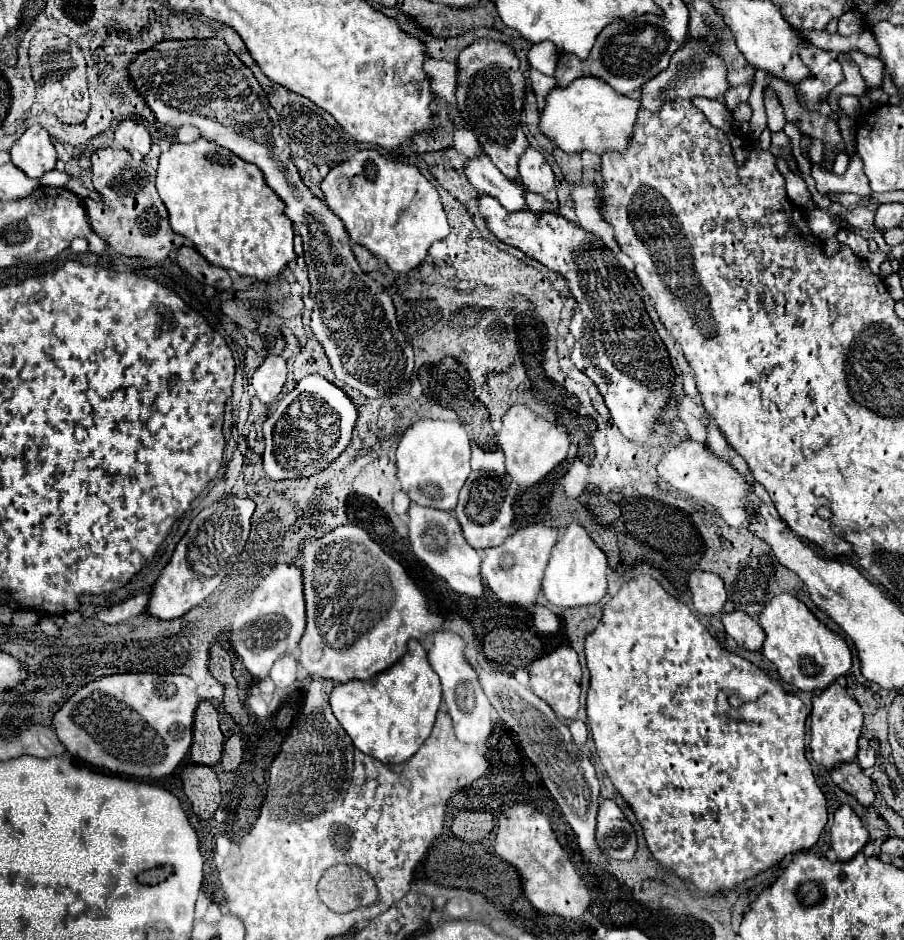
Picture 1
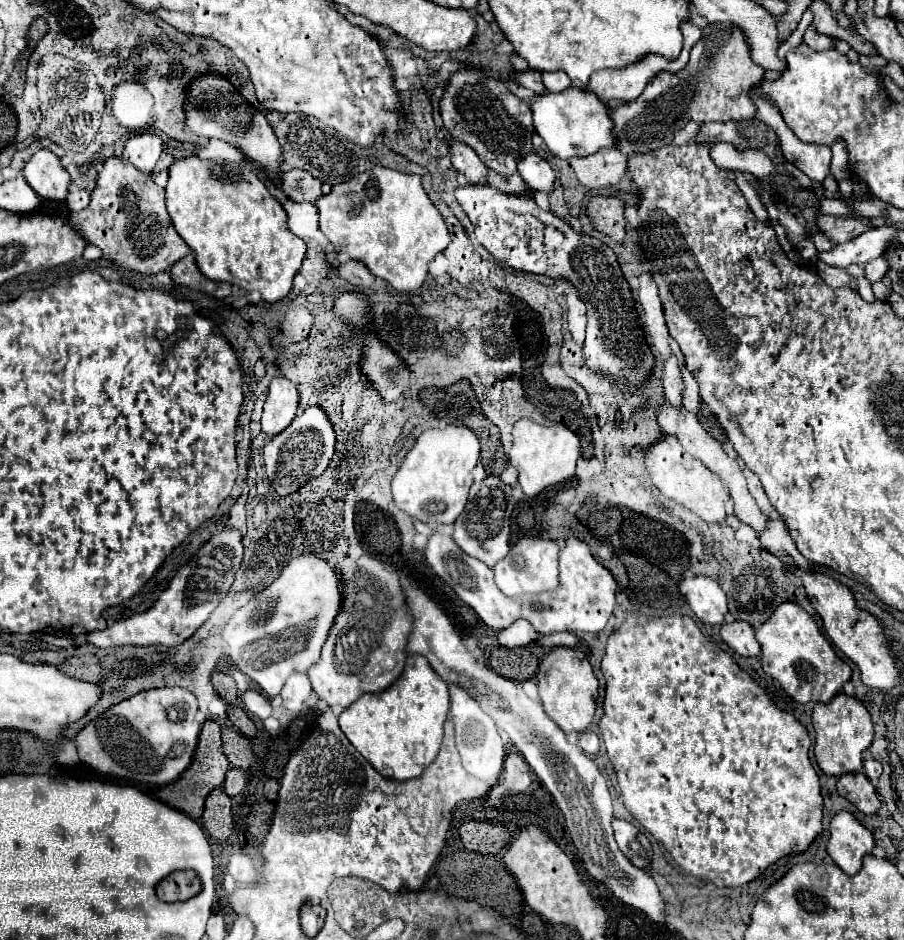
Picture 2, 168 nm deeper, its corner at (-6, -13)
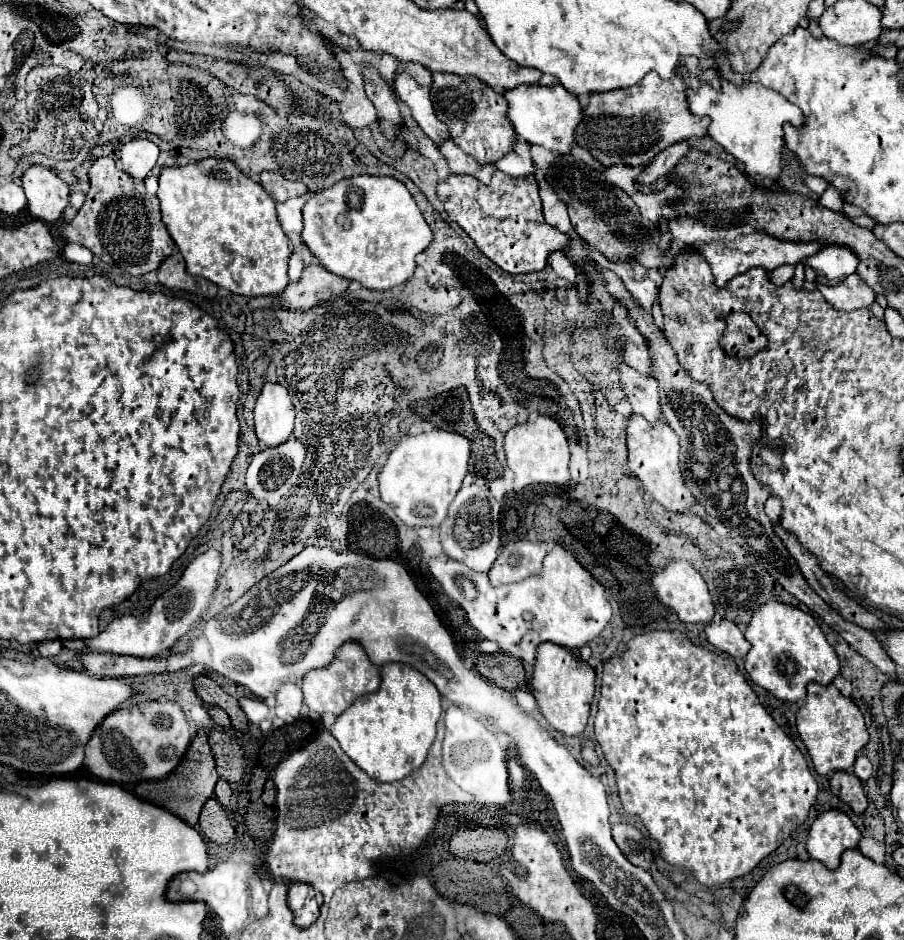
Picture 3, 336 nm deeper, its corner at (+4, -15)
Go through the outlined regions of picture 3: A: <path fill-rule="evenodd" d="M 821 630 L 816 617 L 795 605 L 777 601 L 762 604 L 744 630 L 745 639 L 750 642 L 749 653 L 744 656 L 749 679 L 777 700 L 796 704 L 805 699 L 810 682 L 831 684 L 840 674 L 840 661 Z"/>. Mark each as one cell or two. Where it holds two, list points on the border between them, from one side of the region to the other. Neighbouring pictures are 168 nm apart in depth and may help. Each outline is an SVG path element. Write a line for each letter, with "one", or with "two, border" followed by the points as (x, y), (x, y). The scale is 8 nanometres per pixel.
A: one

